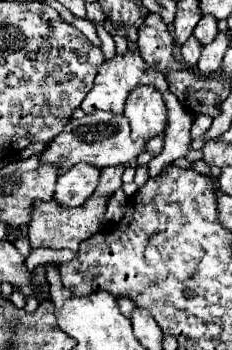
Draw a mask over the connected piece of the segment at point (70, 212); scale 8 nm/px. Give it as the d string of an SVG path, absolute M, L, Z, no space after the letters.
M108 166L102 168L100 172L100 184L96 188L96 192L78 208L58 208L58 204L54 204L54 200L50 202L34 202L32 206L32 218L28 222L28 238L30 238L30 246L36 248L52 248L52 250L60 250L60 248L68 248L68 250L78 250L80 242L90 238L90 234L98 232L104 226L104 208L106 208L106 196L110 196L110 192L118 190L122 184L122 172L124 166Z

